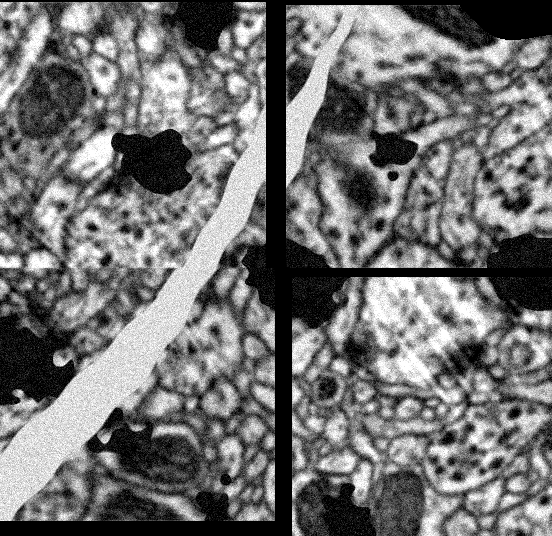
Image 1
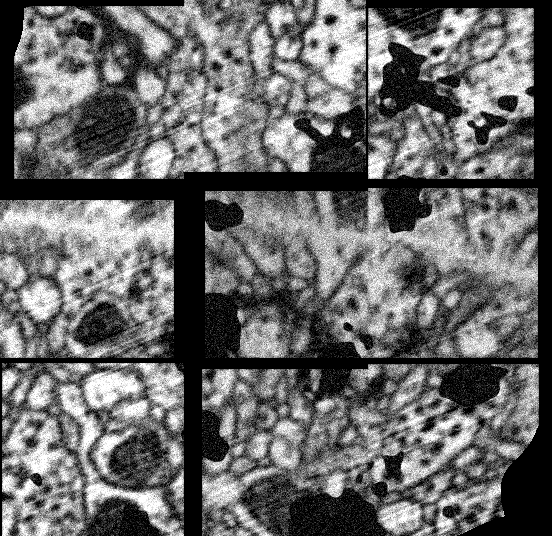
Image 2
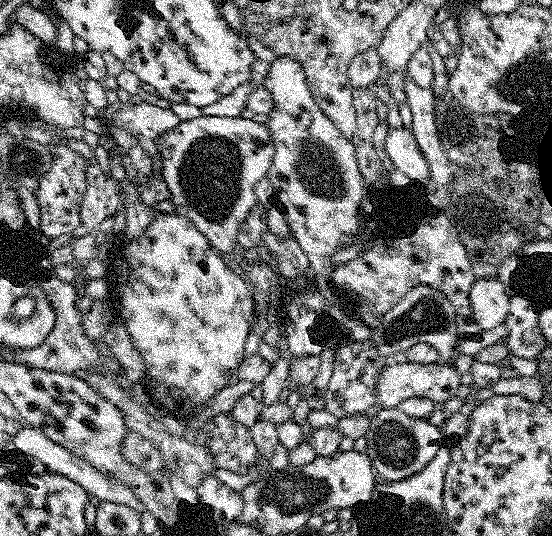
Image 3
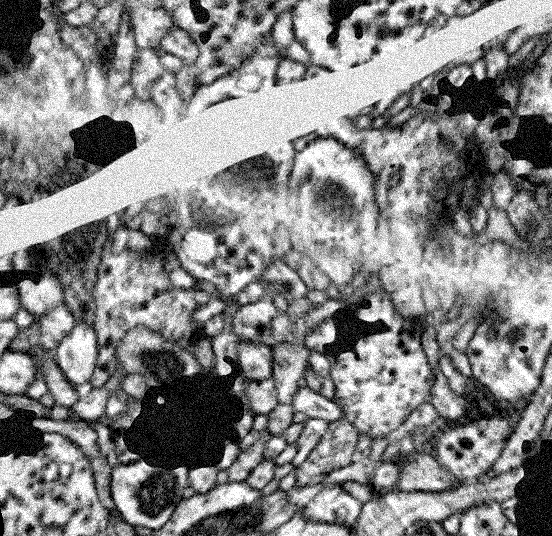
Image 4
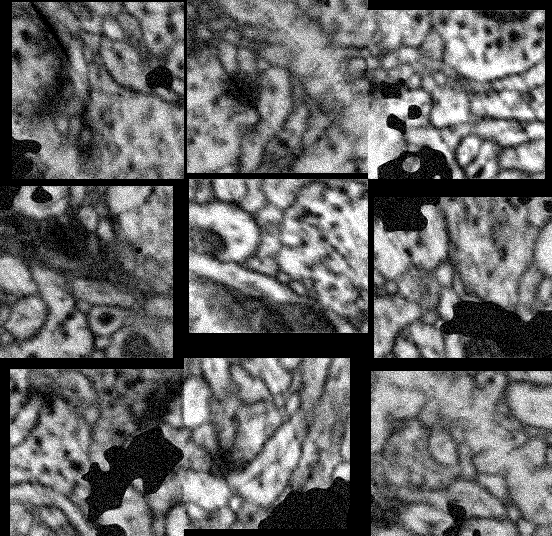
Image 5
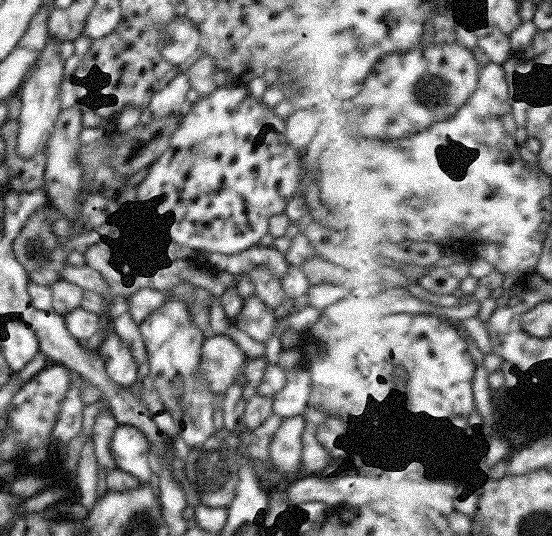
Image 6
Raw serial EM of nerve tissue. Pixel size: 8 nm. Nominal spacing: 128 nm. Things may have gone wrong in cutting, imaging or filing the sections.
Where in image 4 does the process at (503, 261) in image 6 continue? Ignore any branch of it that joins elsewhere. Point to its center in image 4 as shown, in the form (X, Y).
(416, 174)

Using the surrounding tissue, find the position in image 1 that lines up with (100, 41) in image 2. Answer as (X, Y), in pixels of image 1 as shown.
(48, 13)

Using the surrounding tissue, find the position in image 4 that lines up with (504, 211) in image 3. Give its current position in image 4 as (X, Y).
(39, 190)

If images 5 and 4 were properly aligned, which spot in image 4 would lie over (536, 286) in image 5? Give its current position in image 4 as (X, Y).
(181, 56)

